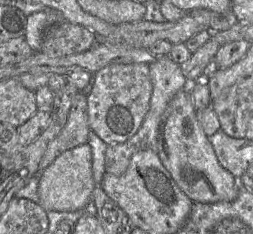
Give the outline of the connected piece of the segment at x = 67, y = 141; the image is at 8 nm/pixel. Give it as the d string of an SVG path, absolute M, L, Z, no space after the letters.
M79 91L72 100L65 126L48 146L39 163L39 170L36 175L40 175L41 177L41 173L65 151L82 144L87 144L90 131L87 93Z

